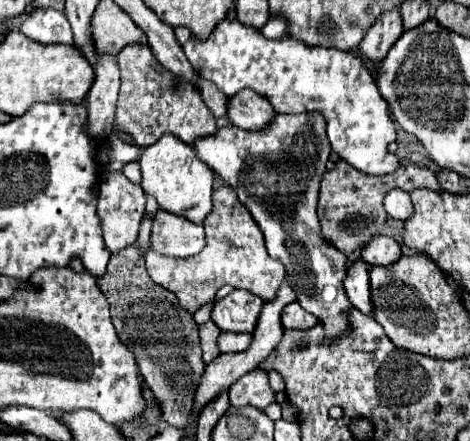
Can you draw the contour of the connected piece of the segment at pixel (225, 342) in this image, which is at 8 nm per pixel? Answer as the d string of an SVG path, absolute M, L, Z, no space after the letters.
M222 332L218 338L220 352L244 352L252 342L252 334L234 334Z

